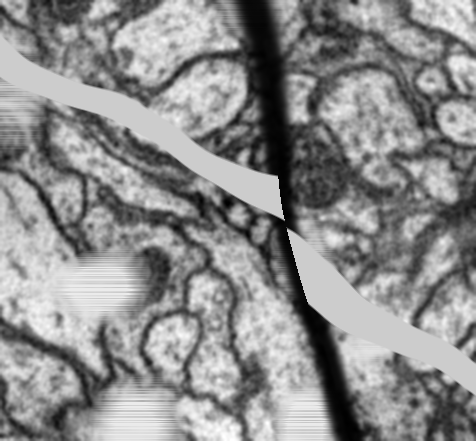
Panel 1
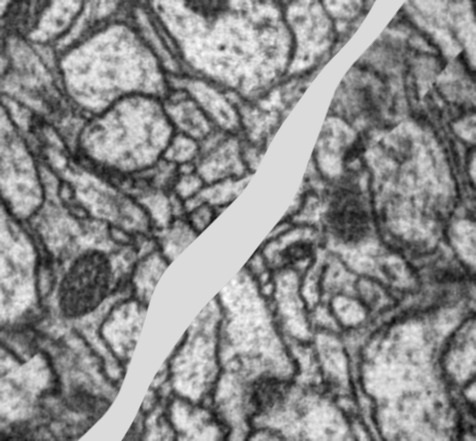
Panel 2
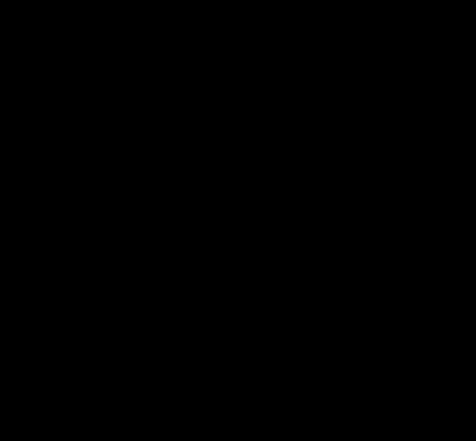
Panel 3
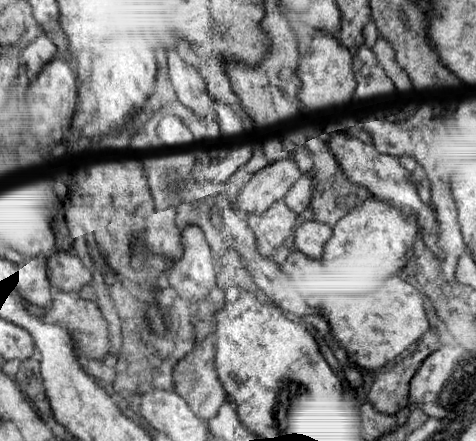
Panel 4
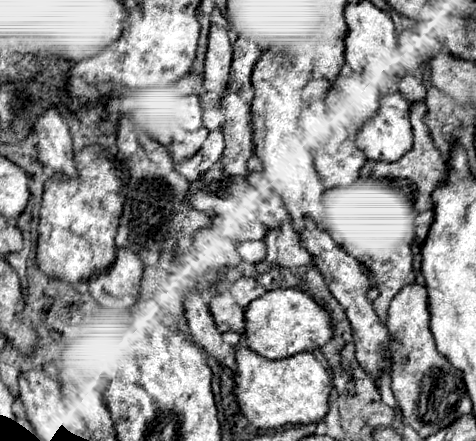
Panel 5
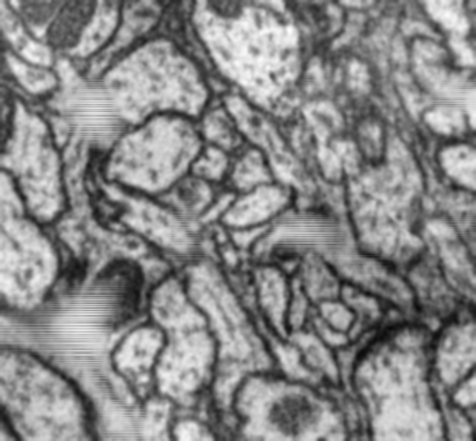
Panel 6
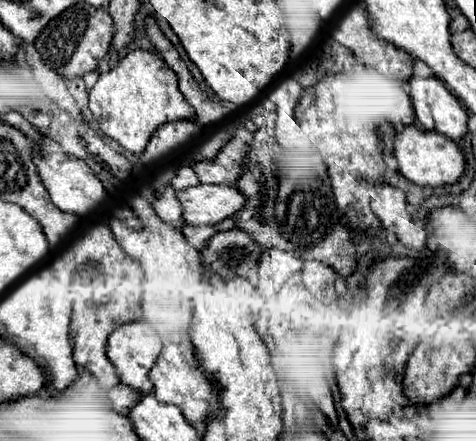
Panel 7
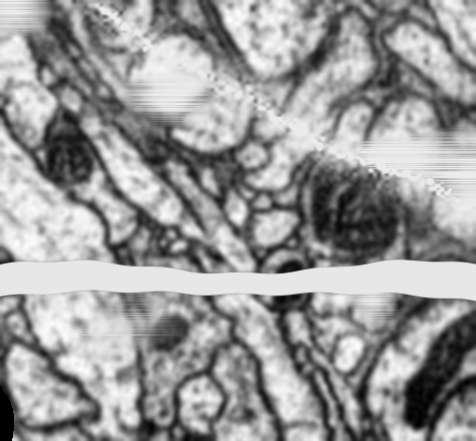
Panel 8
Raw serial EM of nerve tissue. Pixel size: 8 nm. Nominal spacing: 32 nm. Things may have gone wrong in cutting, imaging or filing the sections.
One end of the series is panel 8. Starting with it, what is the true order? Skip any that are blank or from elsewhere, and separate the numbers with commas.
8, 7, 1, 5, 2, 4, 6

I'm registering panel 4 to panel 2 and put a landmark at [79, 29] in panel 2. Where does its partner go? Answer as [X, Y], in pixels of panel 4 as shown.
[411, 360]

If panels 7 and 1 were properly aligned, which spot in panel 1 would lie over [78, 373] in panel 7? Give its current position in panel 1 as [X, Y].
[116, 374]

